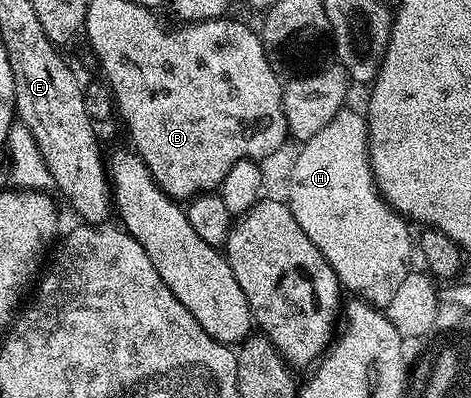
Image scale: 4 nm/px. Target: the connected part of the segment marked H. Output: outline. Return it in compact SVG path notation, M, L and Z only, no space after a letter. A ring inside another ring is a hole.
M342 108L315 136L302 143L293 161L286 205L296 223L323 257L331 264L342 287L353 291L378 309L388 309L396 290L411 272L411 254L415 242L411 240L410 223L380 194L374 180L369 158L368 119L350 108Z

